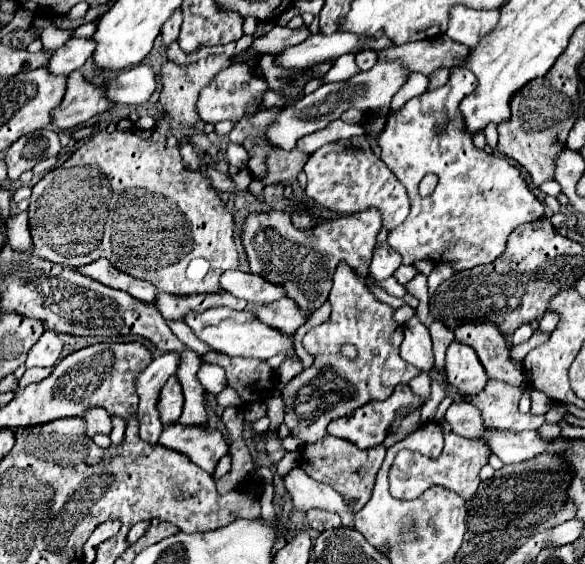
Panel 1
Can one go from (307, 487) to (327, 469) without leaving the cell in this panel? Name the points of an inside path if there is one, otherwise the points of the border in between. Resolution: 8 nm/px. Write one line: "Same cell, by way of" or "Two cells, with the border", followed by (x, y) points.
Two cells, with the border (300, 465), (310, 477), (313, 477), (313, 480), (321, 481), (333, 487), (338, 492), (338, 495), (345, 499), (349, 510), (355, 513)

